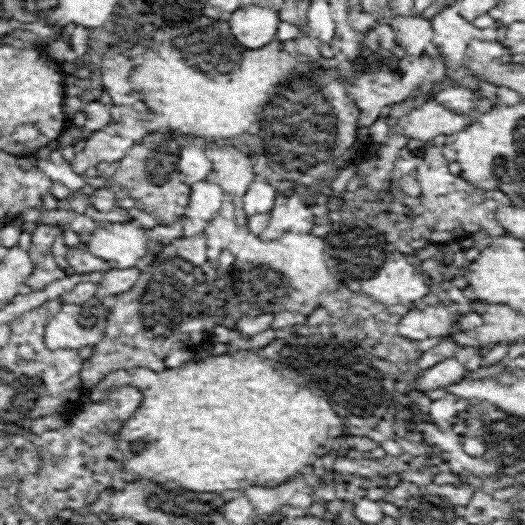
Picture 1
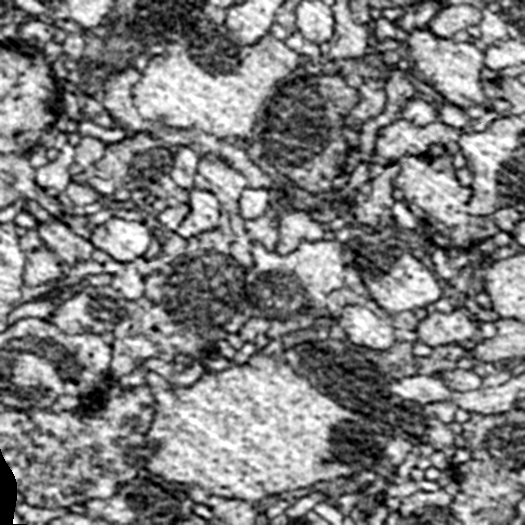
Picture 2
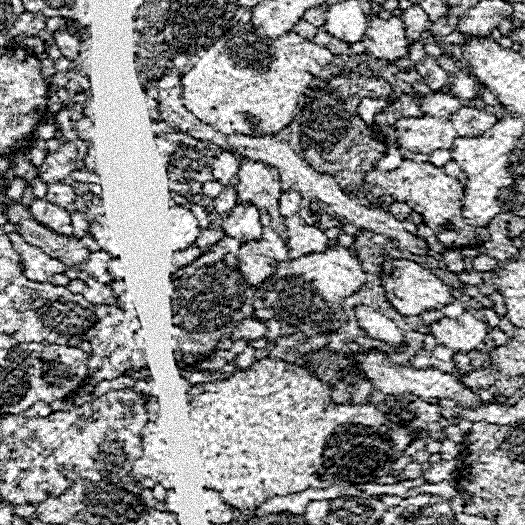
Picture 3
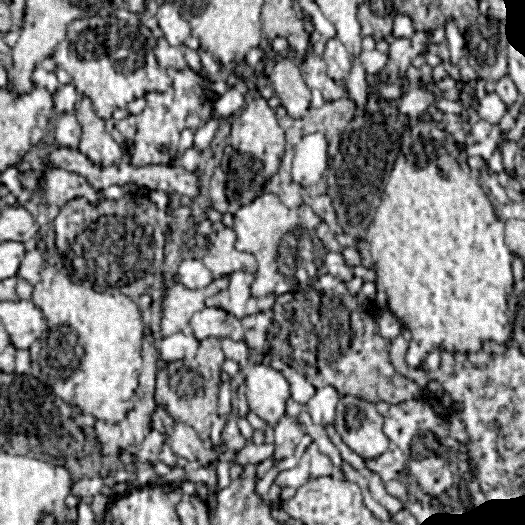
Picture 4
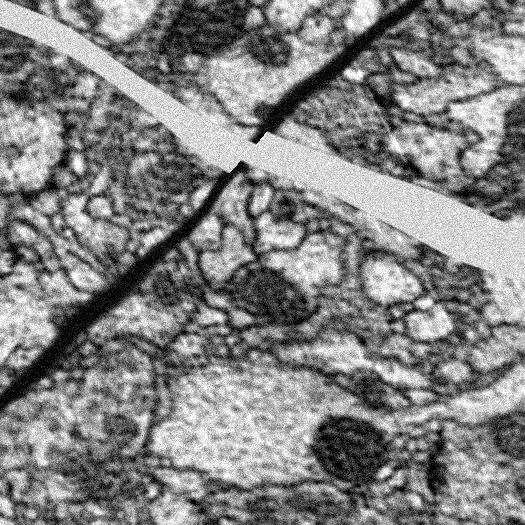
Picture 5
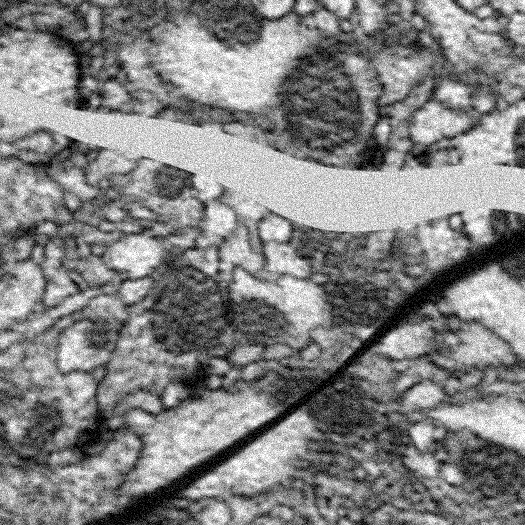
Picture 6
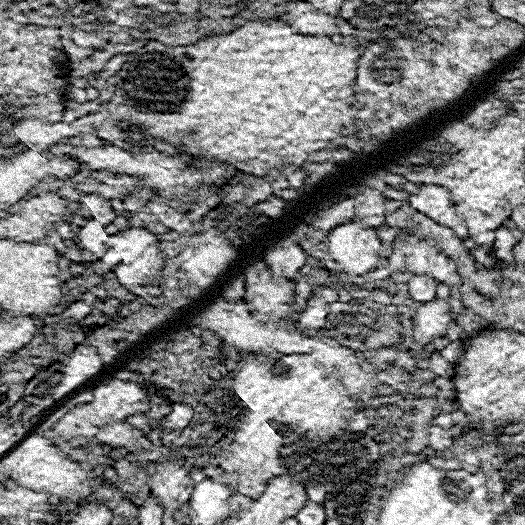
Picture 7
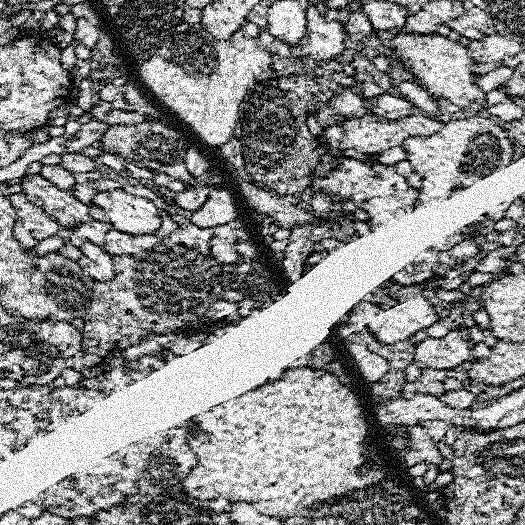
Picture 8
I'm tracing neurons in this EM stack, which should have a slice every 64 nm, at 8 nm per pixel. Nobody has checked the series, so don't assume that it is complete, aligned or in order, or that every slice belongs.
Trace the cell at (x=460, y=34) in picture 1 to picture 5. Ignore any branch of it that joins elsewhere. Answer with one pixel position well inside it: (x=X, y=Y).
(x=519, y=64)

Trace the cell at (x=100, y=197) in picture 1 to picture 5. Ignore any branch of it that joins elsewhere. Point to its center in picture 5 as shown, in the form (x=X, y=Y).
(x=99, y=208)

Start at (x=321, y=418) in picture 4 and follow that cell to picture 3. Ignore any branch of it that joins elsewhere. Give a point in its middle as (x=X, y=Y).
(x=97, y=294)

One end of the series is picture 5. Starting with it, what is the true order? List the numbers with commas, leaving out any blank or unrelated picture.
5, 7, 3, 8, 2, 4, 6, 1

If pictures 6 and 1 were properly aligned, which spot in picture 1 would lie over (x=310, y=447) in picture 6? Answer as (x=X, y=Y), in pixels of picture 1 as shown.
(x=330, y=433)

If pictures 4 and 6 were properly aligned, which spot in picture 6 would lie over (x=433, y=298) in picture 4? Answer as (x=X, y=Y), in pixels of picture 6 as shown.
(x=194, y=451)

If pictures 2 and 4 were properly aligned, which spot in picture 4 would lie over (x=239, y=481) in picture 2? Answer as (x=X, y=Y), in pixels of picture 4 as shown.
(x=489, y=245)

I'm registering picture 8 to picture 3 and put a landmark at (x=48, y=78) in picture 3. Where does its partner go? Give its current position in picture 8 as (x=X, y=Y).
(x=68, y=67)

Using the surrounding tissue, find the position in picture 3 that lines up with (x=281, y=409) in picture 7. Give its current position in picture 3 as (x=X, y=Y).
(x=253, y=80)

